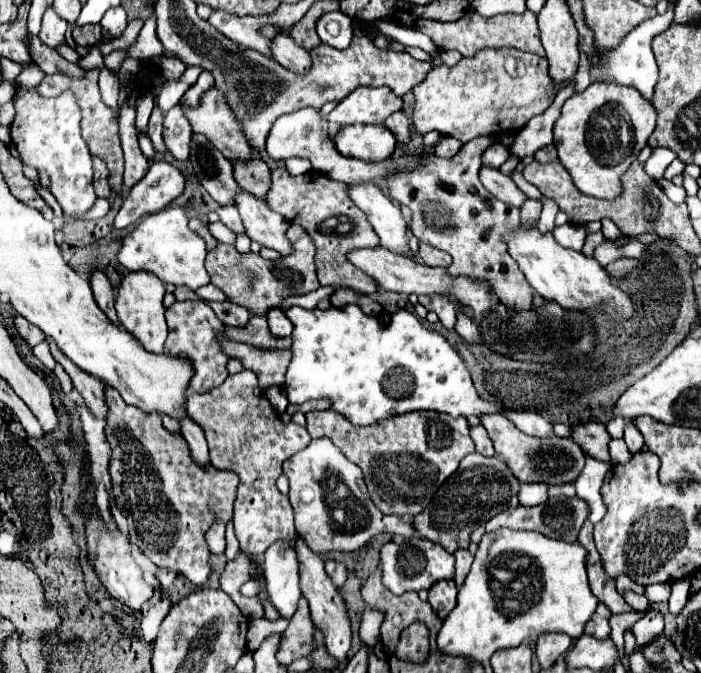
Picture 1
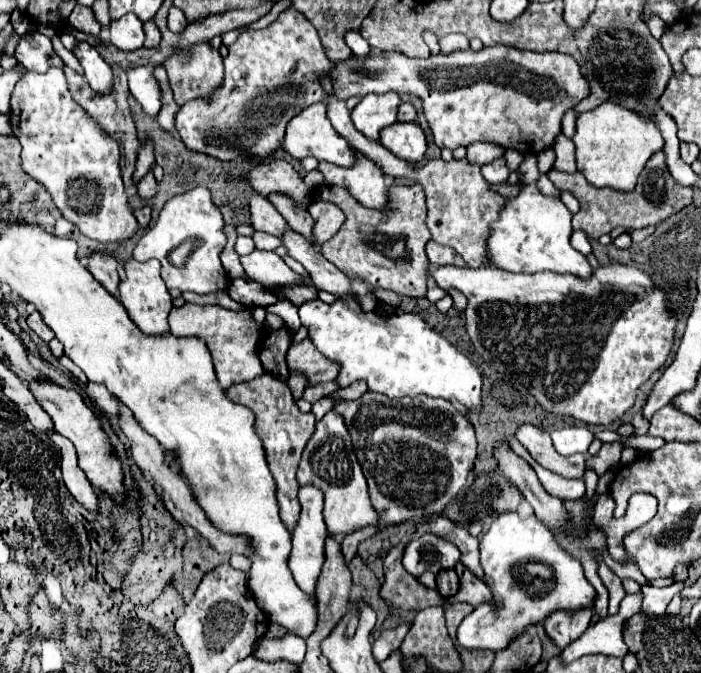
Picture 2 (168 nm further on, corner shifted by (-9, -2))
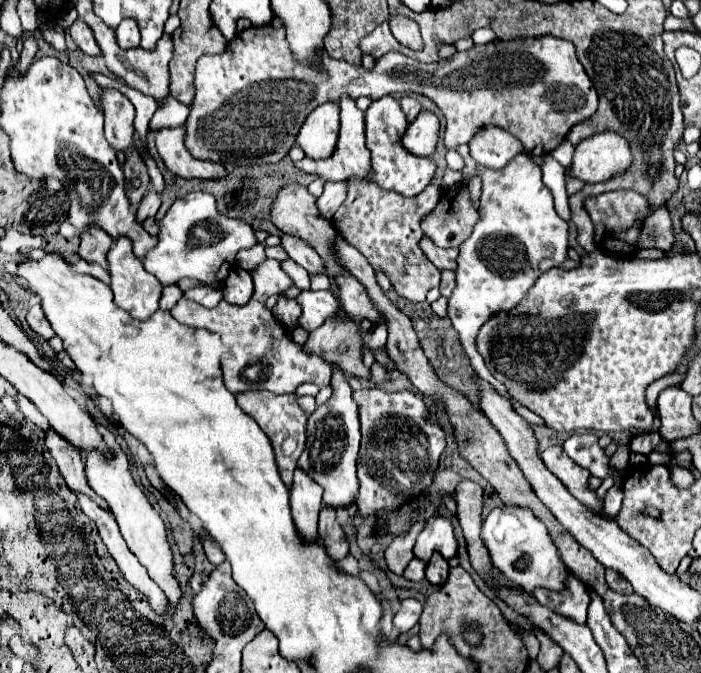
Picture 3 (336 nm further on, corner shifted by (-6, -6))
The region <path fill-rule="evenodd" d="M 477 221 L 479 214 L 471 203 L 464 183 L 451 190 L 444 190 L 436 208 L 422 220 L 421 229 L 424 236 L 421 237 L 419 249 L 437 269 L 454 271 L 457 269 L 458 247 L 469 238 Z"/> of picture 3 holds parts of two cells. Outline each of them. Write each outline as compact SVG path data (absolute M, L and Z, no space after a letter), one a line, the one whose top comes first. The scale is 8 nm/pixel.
M464 183L456 188L444 190L436 208L422 220L421 229L424 235L433 240L437 247L460 247L461 243L469 238L475 224L479 221L479 214L468 196Z
M424 235L421 237L419 249L423 252L423 255L427 257L429 262L432 262L439 270L451 270L457 269L457 256L459 255L458 247L441 248L437 247L433 240Z

